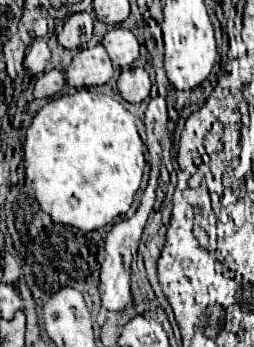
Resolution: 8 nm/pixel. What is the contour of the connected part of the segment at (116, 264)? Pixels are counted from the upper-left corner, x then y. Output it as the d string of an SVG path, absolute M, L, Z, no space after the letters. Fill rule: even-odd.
M148 184L142 194L136 214L128 220L114 224L106 236L106 256L104 256L104 262L100 268L100 298L102 298L102 306L106 310L124 310L132 302L131 264L137 254L140 236L142 236L144 224L148 220L148 214L152 212L154 200L156 200L156 184Z

